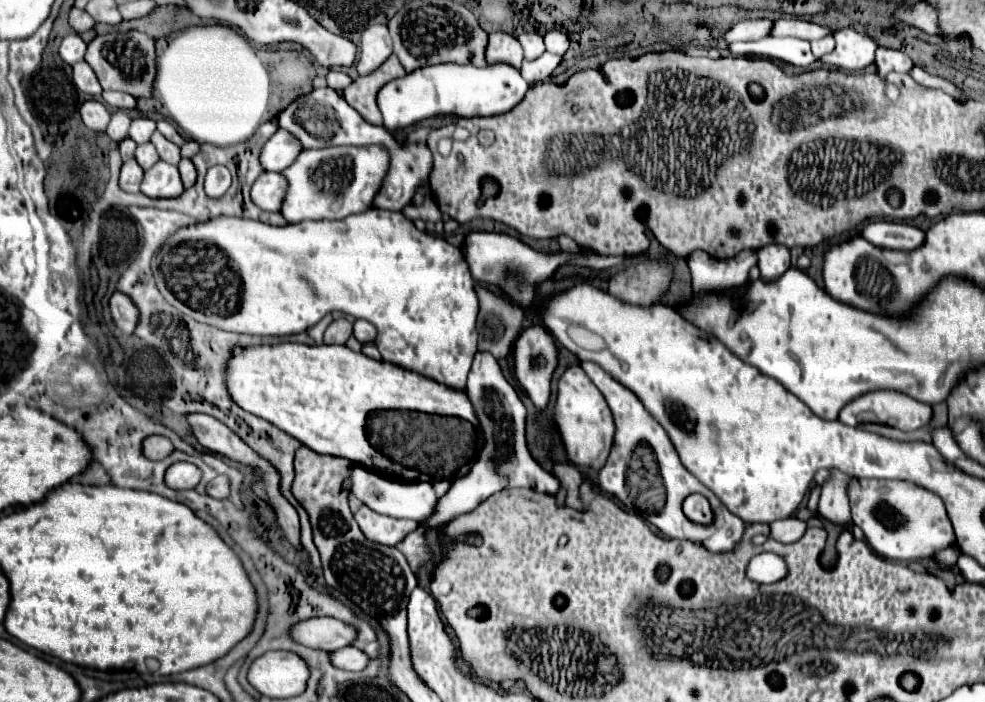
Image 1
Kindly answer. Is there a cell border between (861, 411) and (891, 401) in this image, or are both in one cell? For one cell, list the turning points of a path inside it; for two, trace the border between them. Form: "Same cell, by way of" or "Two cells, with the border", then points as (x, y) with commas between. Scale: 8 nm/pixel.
Same cell, by way of (869, 397)

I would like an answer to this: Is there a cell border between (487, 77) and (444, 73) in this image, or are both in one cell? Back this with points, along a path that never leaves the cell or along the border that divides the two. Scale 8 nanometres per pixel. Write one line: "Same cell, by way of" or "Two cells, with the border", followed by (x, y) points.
Same cell, by way of (466, 80)

